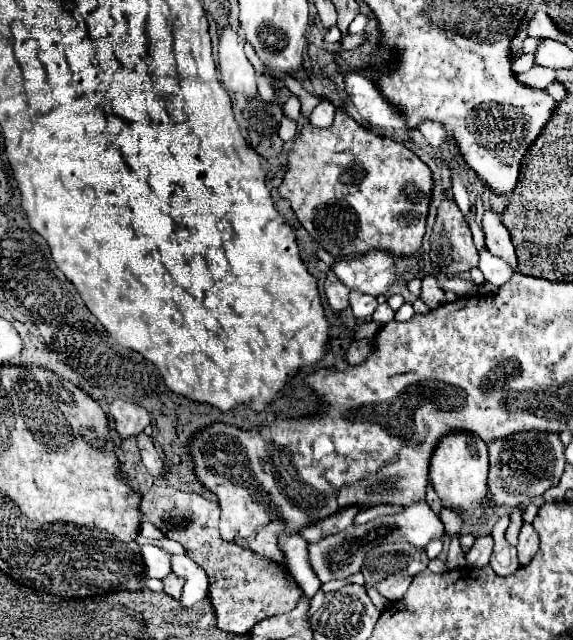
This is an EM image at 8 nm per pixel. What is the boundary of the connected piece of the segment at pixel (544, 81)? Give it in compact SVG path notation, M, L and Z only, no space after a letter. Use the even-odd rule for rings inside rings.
M533 66L529 72L517 74L517 78L531 88L547 88L553 80L557 80L557 72L547 66Z

